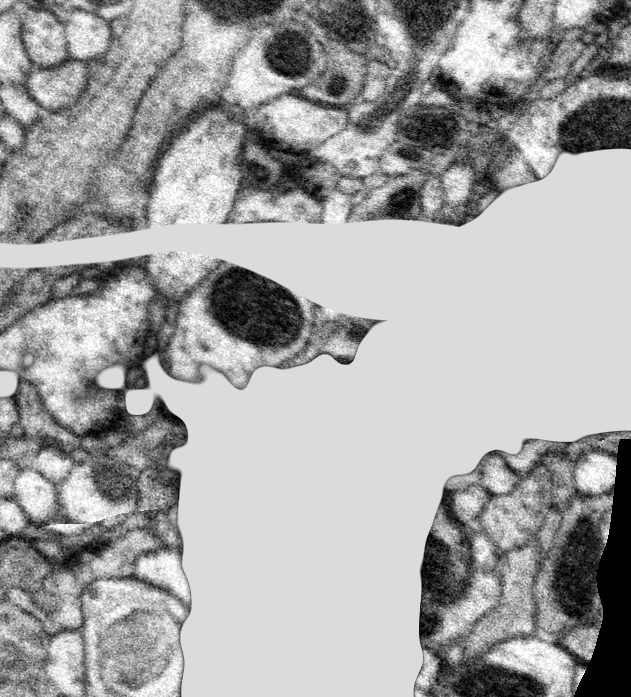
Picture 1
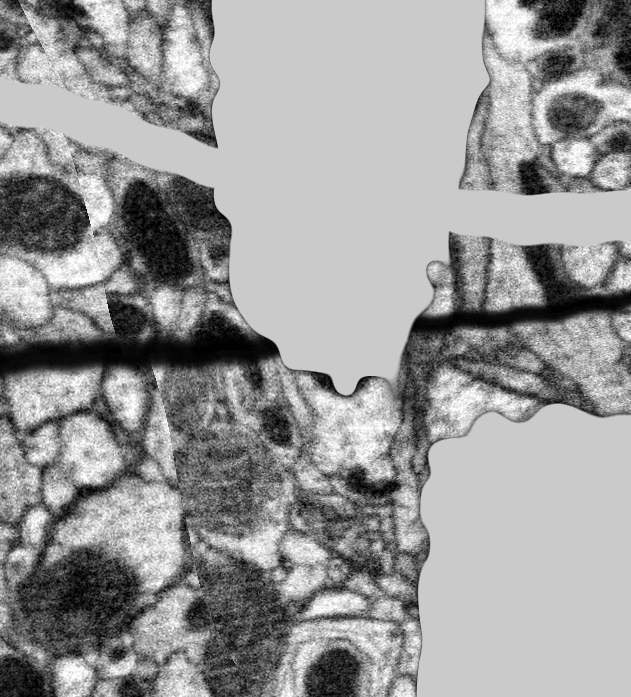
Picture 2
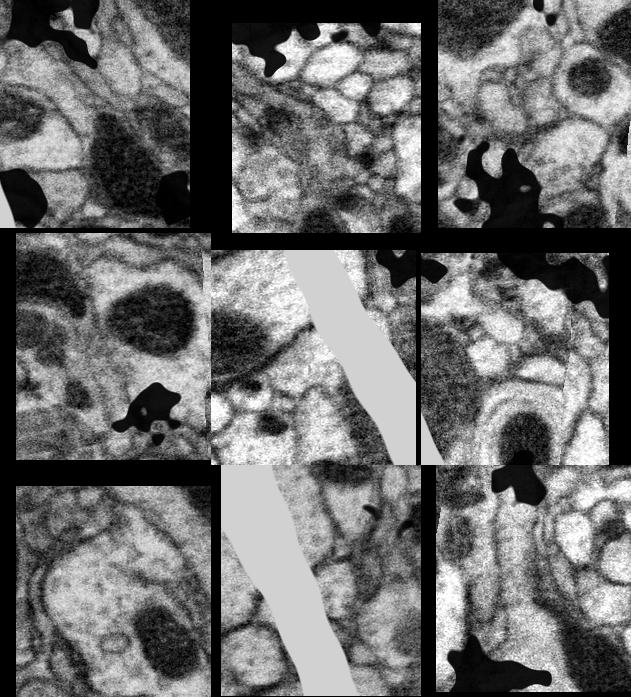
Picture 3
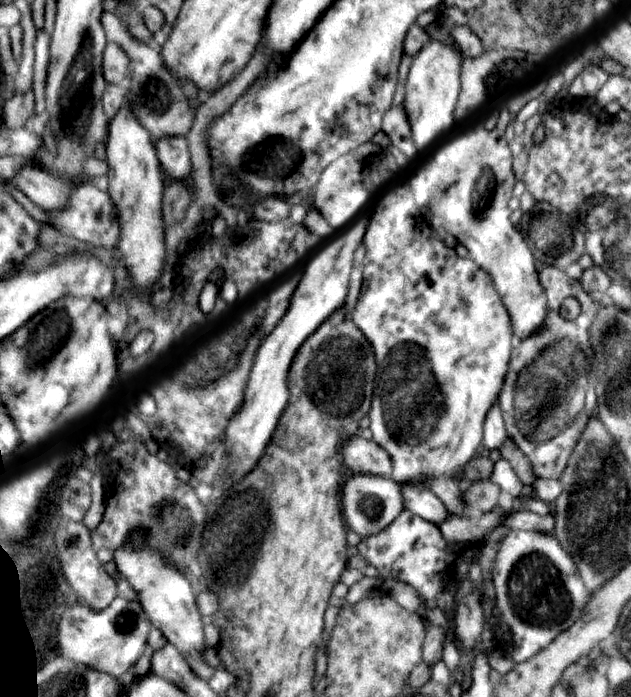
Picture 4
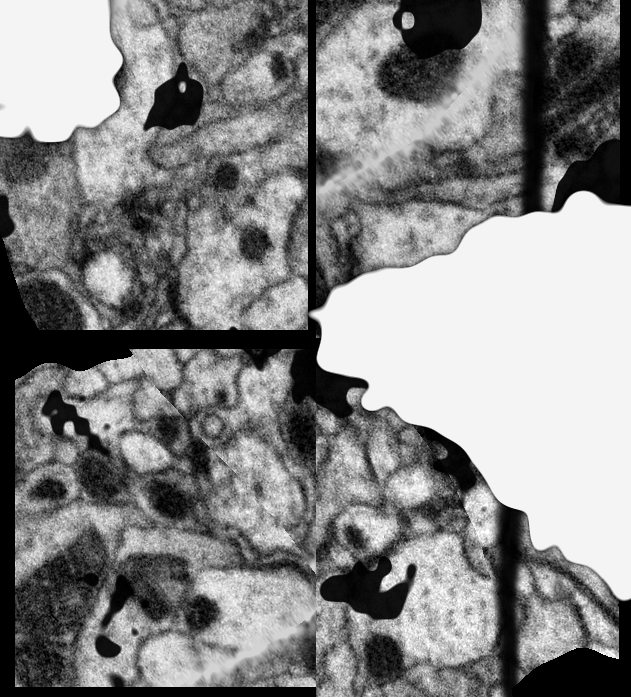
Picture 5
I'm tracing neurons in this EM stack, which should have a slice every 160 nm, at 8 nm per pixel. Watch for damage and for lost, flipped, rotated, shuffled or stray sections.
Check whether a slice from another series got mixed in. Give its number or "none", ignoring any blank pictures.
4

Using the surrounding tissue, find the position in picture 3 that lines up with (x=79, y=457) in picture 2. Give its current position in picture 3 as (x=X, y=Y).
(x=247, y=662)

